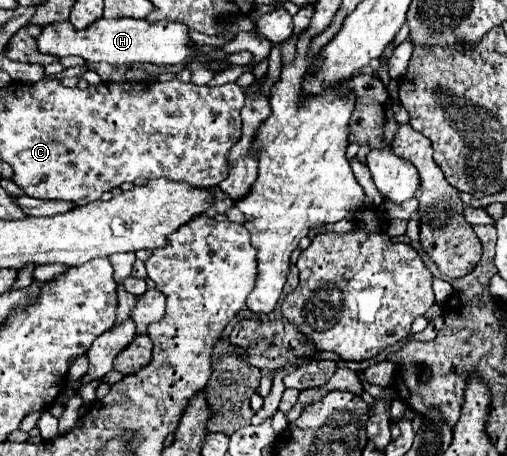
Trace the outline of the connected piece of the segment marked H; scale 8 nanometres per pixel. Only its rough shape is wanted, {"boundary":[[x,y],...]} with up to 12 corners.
{"boundary":[[45,24],[43,54],[113,66],[177,66],[197,52],[185,24]]}

